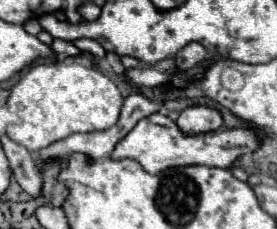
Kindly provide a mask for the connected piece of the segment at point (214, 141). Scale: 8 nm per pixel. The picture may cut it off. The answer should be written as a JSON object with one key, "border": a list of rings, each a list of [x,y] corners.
{"border":[[[155,112],[147,118],[143,118],[113,150],[111,158],[133,158],[137,160],[149,174],[159,174],[161,170],[167,168],[177,168],[177,166],[193,166],[193,164],[203,164],[203,166],[217,166],[217,168],[229,168],[233,162],[243,156],[251,154],[261,146],[261,136],[253,128],[223,128],[219,132],[205,132],[205,134],[191,134],[185,136],[179,126],[165,114],[165,112]]]}

